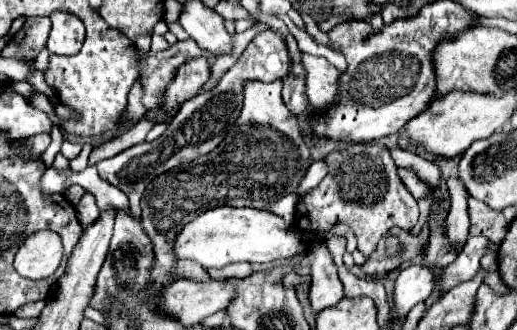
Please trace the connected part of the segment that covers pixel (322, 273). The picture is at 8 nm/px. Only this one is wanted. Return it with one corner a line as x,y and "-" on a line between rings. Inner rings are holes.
309,242
307,263
309,264
310,275
313,277
309,287
309,303
315,313
335,305
343,299
343,287
337,277
335,263
331,259
331,253
321,243

